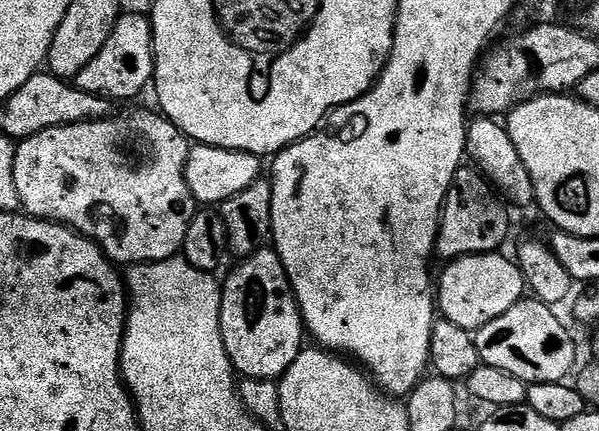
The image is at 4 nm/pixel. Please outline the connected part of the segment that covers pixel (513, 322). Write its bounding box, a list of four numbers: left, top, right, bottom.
[475,297,578,385]

